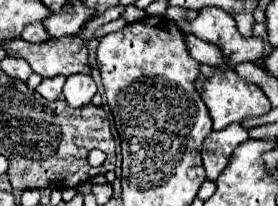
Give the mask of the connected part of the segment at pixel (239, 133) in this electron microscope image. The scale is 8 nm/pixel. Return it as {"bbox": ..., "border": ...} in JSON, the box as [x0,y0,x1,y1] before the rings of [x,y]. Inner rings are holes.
{"bbox":[203,123,249,181],"border":[[[231,123],[229,127],[221,131],[213,131],[205,141],[203,141],[203,167],[207,171],[207,179],[215,181],[217,175],[225,169],[231,153],[235,147],[245,143],[249,139],[247,131],[239,123]]]}

